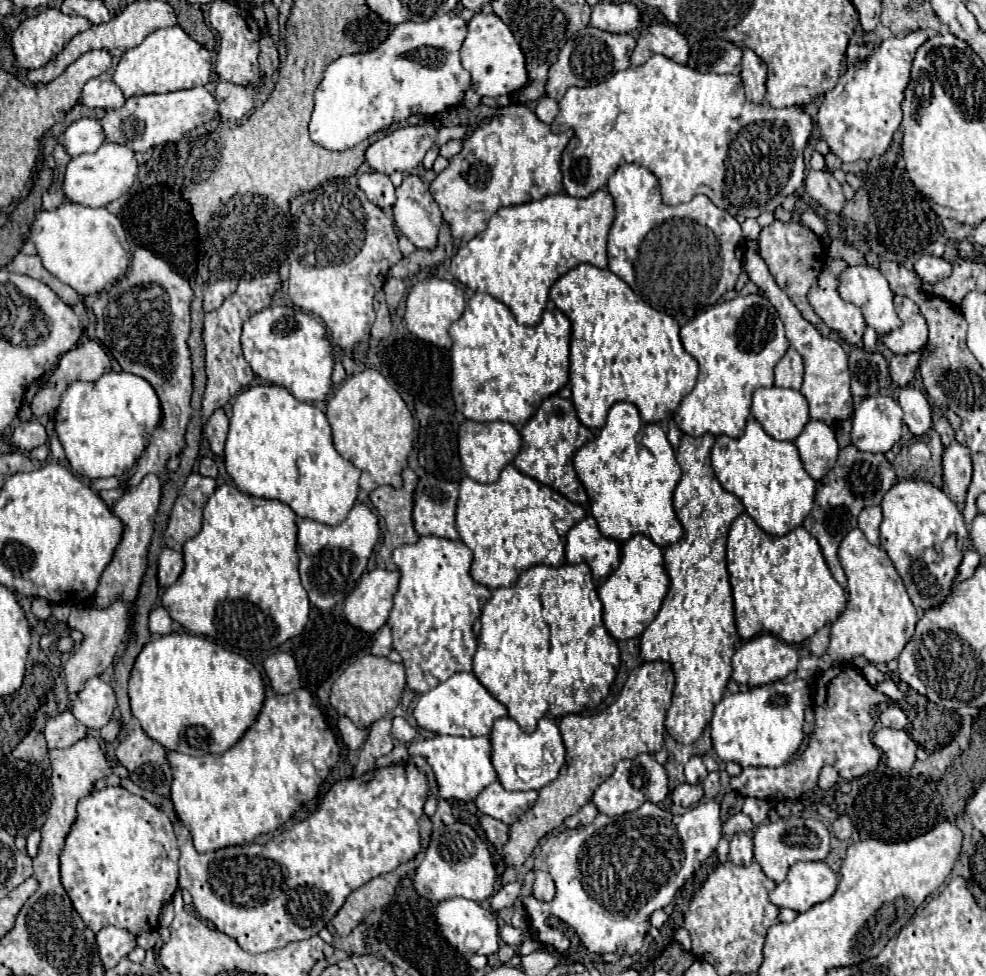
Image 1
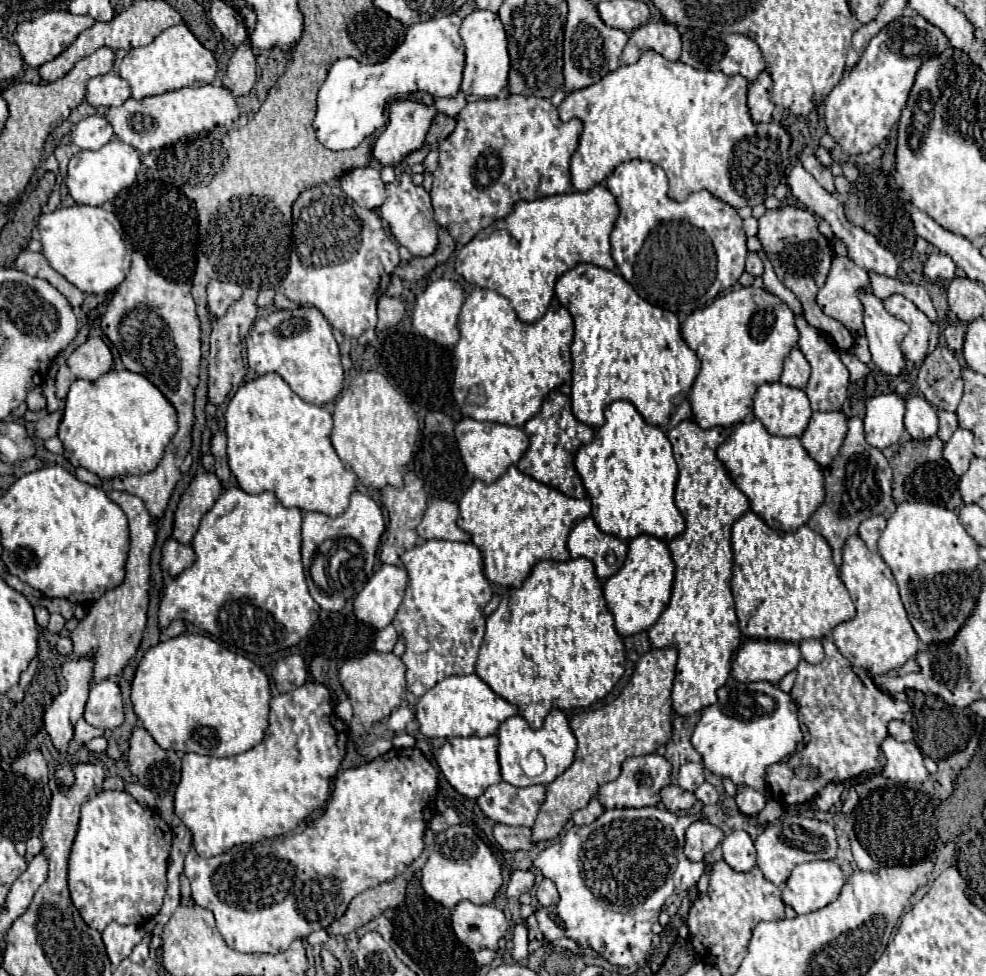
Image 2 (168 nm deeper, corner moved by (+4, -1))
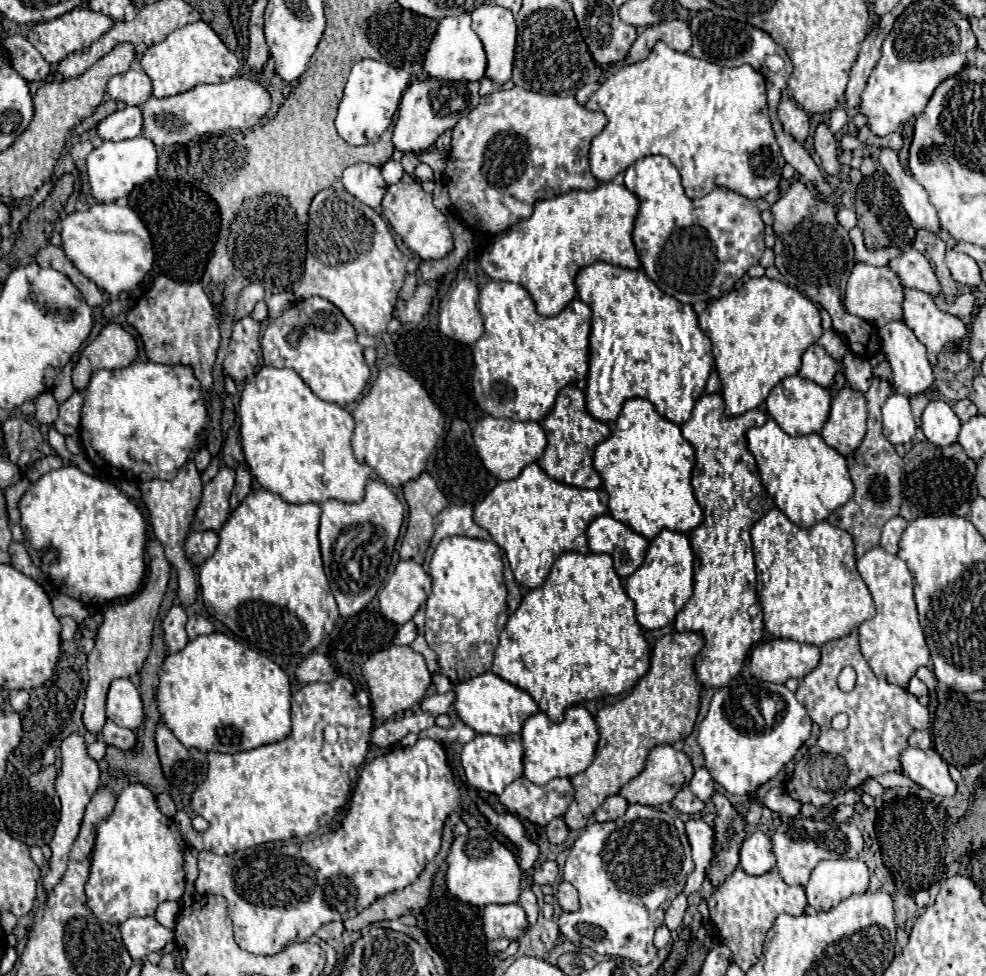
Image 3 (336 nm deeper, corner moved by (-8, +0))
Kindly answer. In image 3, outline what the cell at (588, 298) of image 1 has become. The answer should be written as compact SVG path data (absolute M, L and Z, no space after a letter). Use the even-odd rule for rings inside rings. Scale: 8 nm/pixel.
M594 263L584 267L576 277L578 295L592 309L590 369L586 385L586 409L590 415L598 421L614 423L626 399L642 397L668 421L676 425L686 423L694 403L702 397L714 365L712 343L698 329L692 307L664 295L642 269ZM678 311L684 311L684 337L692 337L692 351L682 349L674 331L672 321Z

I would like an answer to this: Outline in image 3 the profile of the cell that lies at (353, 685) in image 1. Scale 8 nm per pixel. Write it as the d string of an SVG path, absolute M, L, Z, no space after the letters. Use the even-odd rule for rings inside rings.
M392 645L388 649L374 653L364 663L362 675L370 689L374 725L382 725L388 717L420 705L420 701L424 699L424 695L432 683L424 657L420 653L414 653L410 647L398 647L398 645Z

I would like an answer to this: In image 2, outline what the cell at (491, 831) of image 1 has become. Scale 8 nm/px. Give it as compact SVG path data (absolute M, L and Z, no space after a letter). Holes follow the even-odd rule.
M502 826L494 828L496 842L510 852L516 850L532 850L536 844L532 842L532 828L518 828L518 826Z

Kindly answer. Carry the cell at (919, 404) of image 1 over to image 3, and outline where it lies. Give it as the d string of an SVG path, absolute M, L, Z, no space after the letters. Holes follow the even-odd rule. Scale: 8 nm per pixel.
M930 401L922 413L920 427L930 443L952 445L960 431L960 419L946 401Z

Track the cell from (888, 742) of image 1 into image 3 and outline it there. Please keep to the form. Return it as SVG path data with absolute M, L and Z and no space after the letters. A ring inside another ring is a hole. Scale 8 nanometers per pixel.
M906 747L904 753L900 753L900 773L912 779L916 785L932 791L934 795L942 797L952 797L956 793L956 783L948 775L948 763L934 751L934 749L916 749L916 747Z

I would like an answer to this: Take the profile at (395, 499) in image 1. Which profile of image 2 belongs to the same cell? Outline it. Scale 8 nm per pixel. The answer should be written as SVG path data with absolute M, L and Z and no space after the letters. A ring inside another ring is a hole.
M407 472L404 475L404 486L402 488L394 488L394 486L386 486L380 490L382 494L382 504L388 508L388 516L390 516L390 524L388 524L388 534L386 540L382 544L380 550L380 560L386 564L394 564L394 566L402 566L400 556L416 546L418 534L416 534L416 526L426 510L426 492L424 492L424 484L416 478L413 472Z

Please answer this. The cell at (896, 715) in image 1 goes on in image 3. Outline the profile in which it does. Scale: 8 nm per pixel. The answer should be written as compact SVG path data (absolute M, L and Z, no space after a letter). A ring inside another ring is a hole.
M926 729L914 731L914 733L910 735L908 743L910 743L912 747L918 747L918 749L930 749L930 747L932 747L932 739L930 739L930 733L928 733Z

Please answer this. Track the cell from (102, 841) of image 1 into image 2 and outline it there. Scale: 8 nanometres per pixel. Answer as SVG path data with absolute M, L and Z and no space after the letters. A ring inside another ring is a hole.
M102 790L96 798L88 800L82 806L82 818L72 846L70 872L68 872L70 896L84 922L90 928L102 932L110 922L140 924L152 918L160 910L166 894L166 868L170 856L168 854L170 842L172 834L168 824L160 820L156 812L142 808L128 792Z

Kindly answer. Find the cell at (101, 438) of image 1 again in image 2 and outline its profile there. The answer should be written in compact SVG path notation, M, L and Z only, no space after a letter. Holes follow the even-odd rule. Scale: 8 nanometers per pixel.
M110 370L98 380L76 380L70 386L64 406L64 418L58 430L58 438L64 442L64 456L76 468L82 466L102 480L110 480L124 474L146 474L152 472L164 456L164 448L170 444L178 430L178 418L174 406L166 396L142 374L130 370Z

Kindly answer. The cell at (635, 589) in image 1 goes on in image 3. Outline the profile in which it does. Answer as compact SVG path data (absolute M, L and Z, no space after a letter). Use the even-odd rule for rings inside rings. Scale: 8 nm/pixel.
M664 529L650 541L644 563L626 579L624 587L626 595L636 605L636 621L642 629L662 629L666 623L674 621L676 613L692 595L692 565L694 555L684 533Z

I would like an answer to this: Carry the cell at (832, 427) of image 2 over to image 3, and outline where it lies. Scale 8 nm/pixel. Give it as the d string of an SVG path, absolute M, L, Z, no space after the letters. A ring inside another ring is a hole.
M842 389L832 399L830 417L824 423L822 439L840 455L850 455L866 435L866 399L860 391Z

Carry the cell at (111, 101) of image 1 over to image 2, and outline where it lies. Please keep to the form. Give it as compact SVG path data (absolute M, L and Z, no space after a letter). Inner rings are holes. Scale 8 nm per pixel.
M118 74L94 76L88 82L86 100L92 106L120 106L130 98L130 84Z

